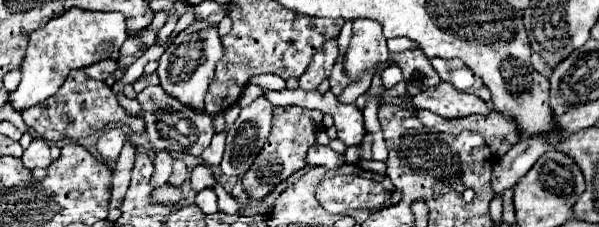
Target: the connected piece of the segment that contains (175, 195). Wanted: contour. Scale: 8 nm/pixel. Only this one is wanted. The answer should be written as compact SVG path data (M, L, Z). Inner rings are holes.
M160 186L160 188L154 188L152 190L152 196L150 196L150 202L152 204L164 204L164 206L172 206L172 204L178 204L182 200L182 192L180 188L174 188L174 186Z

